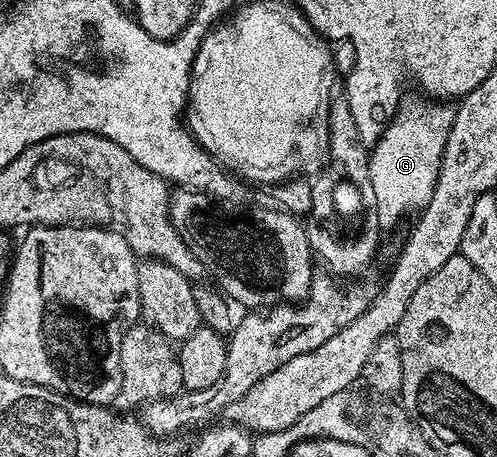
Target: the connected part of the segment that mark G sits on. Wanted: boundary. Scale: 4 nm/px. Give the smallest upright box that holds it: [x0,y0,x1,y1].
[369,98,454,229]

